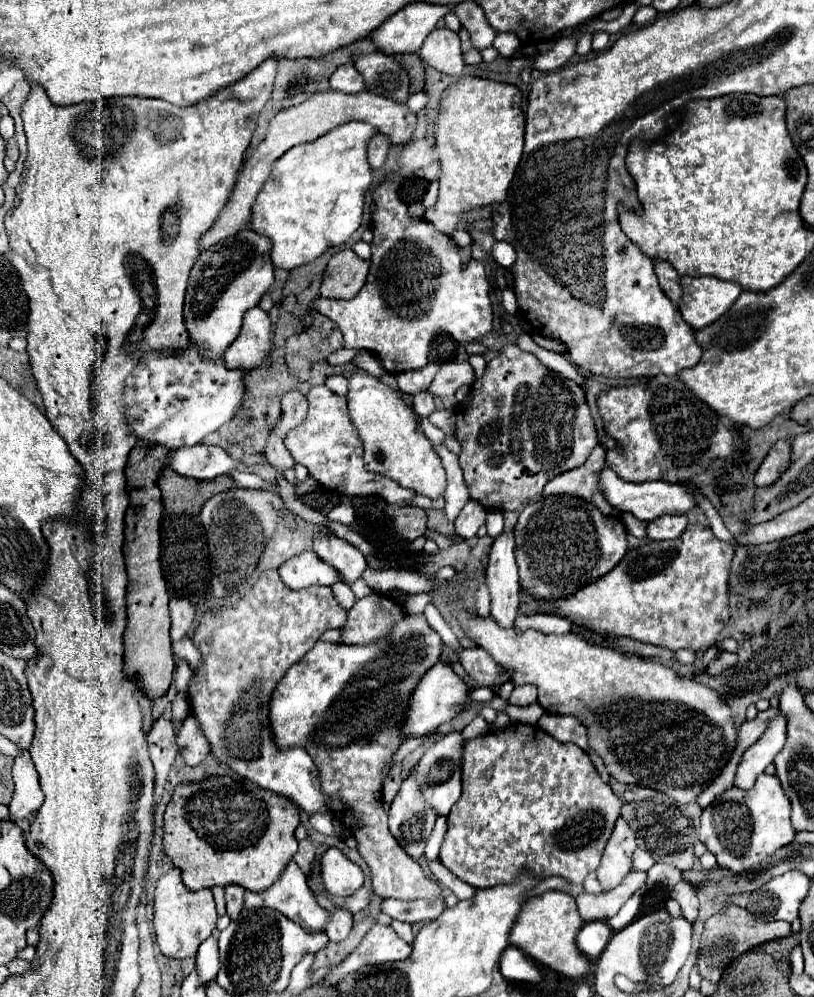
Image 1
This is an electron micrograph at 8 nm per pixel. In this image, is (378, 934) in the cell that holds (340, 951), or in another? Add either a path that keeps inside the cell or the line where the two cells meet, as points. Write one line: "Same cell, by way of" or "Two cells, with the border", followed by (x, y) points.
Two cells, with the border (336, 966), (342, 965), (345, 959), (353, 953), (363, 940), (366, 932), (375, 922)

